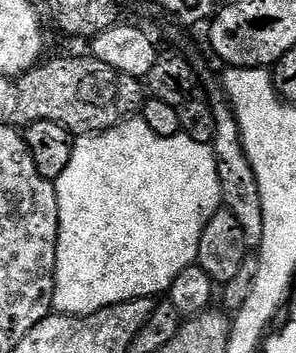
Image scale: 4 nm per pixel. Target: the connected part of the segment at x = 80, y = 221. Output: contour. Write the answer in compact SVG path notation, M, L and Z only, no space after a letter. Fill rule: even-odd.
M126 116L117 126L102 131L101 134L88 134L79 137L74 143L72 160L68 168L54 182L54 191L58 193L58 243L56 244L56 268L54 269L54 310L59 314L95 314L112 304L124 304L137 298L157 299L158 294L165 295L172 288L172 280L189 266L198 261L200 236L212 220L212 216L223 205L218 162L214 159L213 145L192 140L186 134L176 136L156 136L152 128L140 116Z

